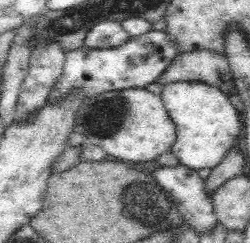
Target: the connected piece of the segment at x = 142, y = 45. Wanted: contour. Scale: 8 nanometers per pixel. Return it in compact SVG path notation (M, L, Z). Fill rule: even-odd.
M149 31L140 37L131 36L130 39L118 47L106 49L92 49L81 48L66 53L64 69L61 76L55 81L55 84L47 93L45 97L45 105L59 106L59 108L67 101L83 103L88 97L98 96L112 91L123 91L125 89L143 89L147 88L152 83L160 81L161 77L165 75L169 67L179 60L180 55L185 53L183 46L171 38L169 32L163 31Z

